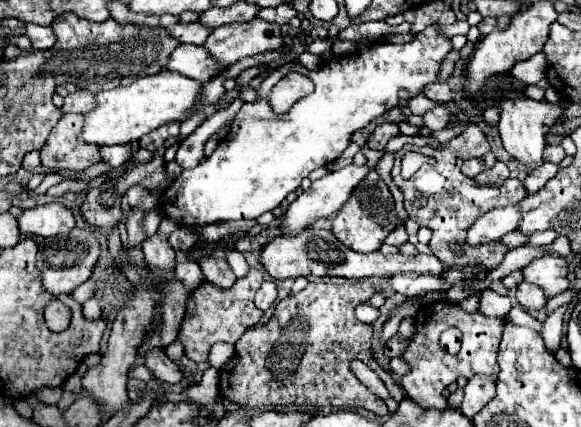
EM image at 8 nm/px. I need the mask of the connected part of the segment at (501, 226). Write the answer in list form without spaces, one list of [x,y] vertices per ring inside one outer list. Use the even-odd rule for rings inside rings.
[[[503,206],[489,210],[467,230],[467,244],[475,246],[475,244],[499,240],[505,234],[515,232],[519,224],[521,224],[519,206]]]

